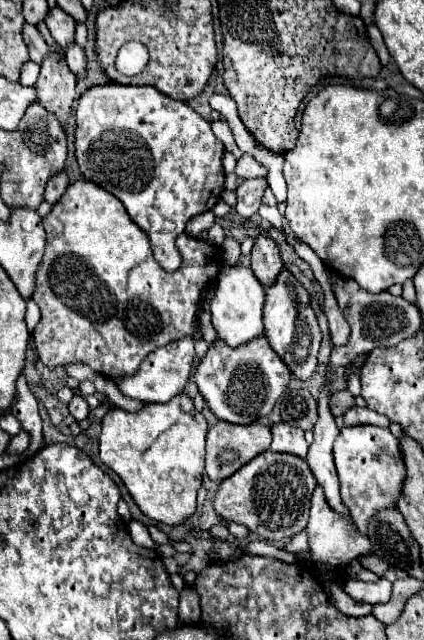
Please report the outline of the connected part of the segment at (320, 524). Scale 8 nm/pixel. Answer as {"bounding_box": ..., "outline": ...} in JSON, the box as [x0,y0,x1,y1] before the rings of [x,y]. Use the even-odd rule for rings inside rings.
{"bounding_box":[305,486,372,566],"outline":[[[317,486],[311,496],[311,514],[309,514],[309,522],[307,522],[305,530],[309,534],[309,552],[311,552],[313,562],[341,566],[372,550],[367,536],[361,536],[355,526],[353,526],[353,530],[349,530],[349,522],[345,522],[343,518],[337,518],[337,514],[333,514],[333,510],[329,510],[329,504],[325,502],[325,494],[323,494],[321,486]]]}

